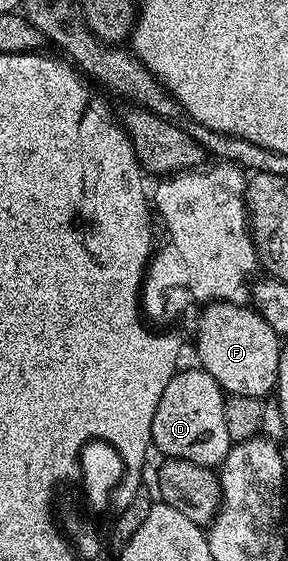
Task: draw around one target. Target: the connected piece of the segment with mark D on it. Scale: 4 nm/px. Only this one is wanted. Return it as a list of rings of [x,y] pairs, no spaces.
[[[178,369],[167,388],[163,388],[159,408],[155,408],[155,420],[151,420],[152,449],[165,458],[182,458],[200,466],[220,467],[231,445],[225,419],[226,397],[221,385],[205,370]]]

